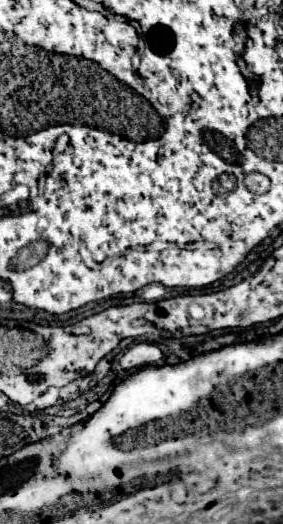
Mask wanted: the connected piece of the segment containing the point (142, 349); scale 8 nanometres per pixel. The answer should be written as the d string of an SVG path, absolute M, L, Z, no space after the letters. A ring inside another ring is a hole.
M138 343L122 355L120 365L122 369L140 369L146 365L154 365L160 359L162 359L162 351L154 343Z

